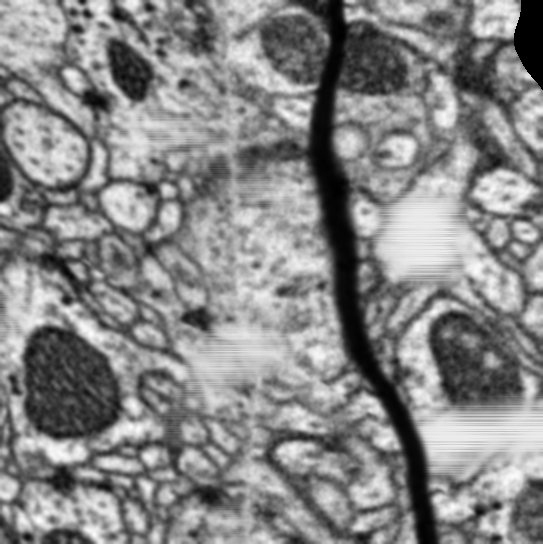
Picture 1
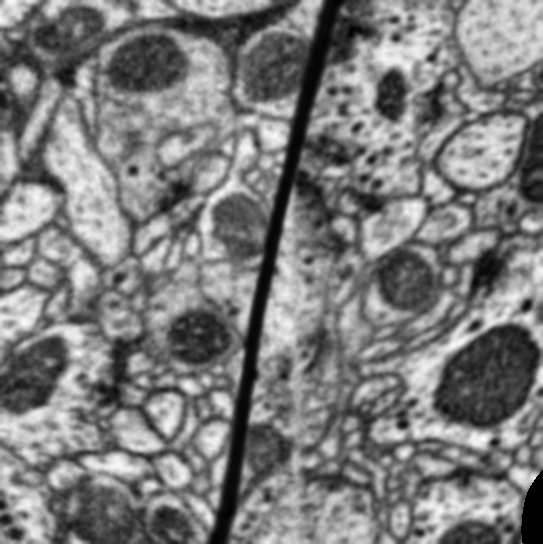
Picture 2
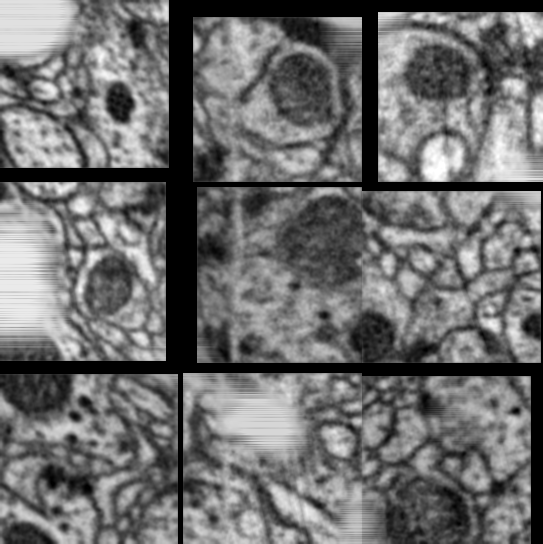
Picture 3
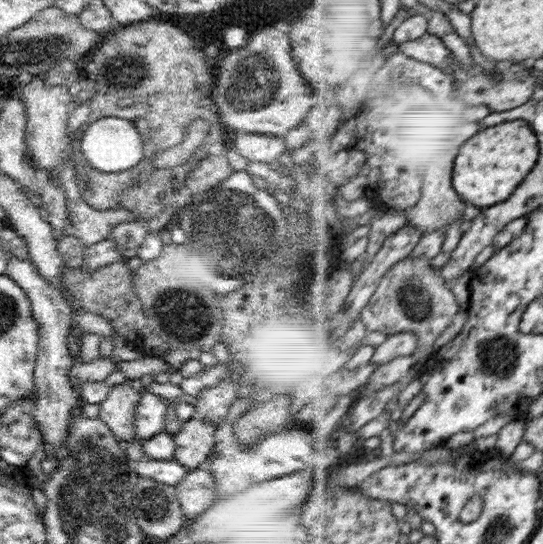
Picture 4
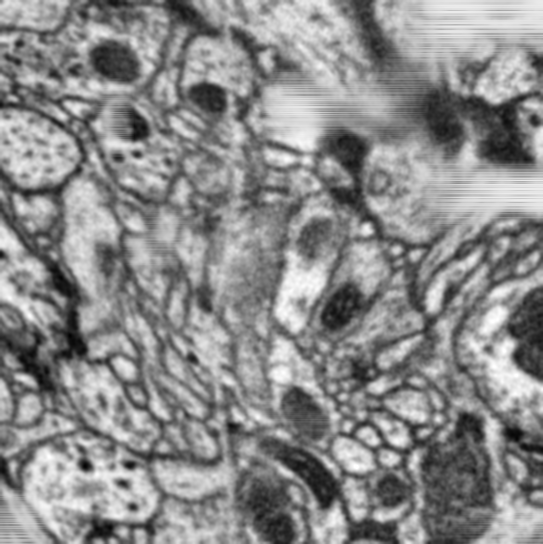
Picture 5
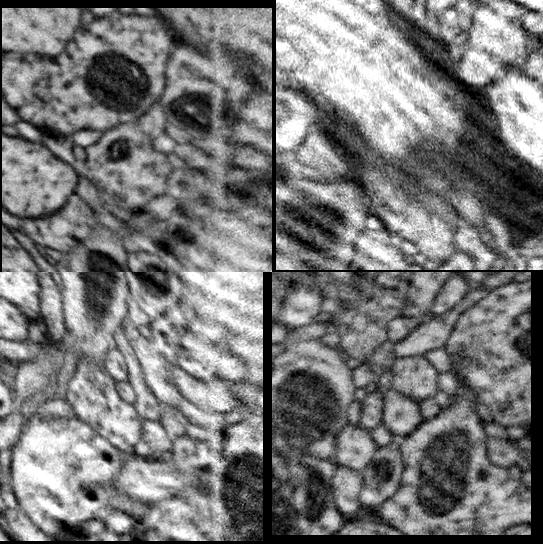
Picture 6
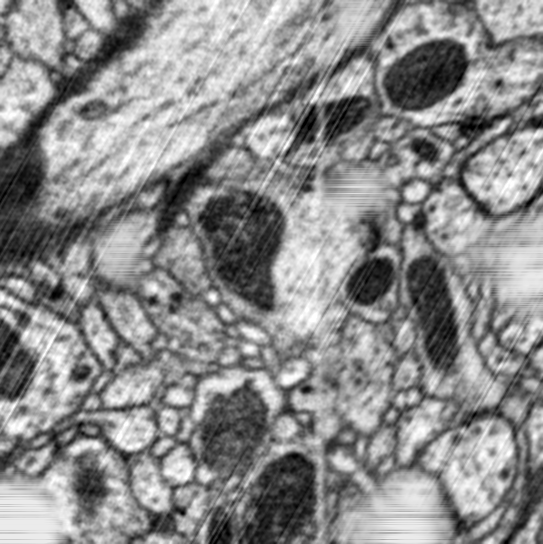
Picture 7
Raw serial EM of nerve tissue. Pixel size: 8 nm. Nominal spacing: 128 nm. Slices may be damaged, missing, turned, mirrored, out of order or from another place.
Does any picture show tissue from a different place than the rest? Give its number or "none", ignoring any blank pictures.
none

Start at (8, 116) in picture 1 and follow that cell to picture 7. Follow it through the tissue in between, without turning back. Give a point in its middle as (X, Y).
(506, 175)

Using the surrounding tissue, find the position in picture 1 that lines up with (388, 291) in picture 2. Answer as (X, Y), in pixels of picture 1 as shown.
(140, 278)

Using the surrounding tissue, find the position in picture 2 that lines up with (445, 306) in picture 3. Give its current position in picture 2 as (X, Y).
(107, 303)

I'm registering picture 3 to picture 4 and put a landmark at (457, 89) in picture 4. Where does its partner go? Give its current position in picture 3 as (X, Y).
(74, 78)

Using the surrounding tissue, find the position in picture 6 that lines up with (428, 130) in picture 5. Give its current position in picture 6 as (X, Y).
(423, 125)

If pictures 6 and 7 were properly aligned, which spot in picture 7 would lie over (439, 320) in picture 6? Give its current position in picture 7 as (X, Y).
(98, 334)

